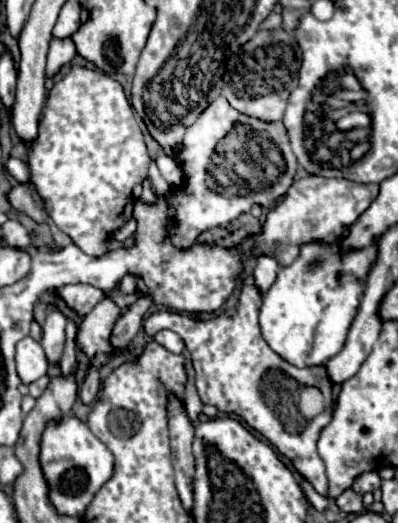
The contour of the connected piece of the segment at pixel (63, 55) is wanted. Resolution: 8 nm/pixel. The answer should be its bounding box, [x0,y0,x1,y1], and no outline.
[47,37,77,75]

